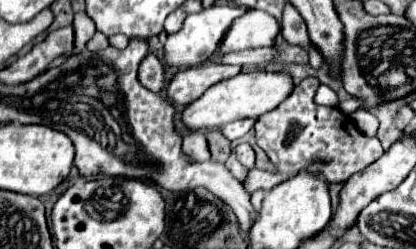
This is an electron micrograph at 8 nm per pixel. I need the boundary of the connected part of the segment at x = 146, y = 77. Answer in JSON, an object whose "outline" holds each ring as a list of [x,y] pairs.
{"outline":[[[149,53],[140,63],[138,79],[145,89],[161,93],[164,88],[164,73],[165,67],[162,62],[156,55]]]}

